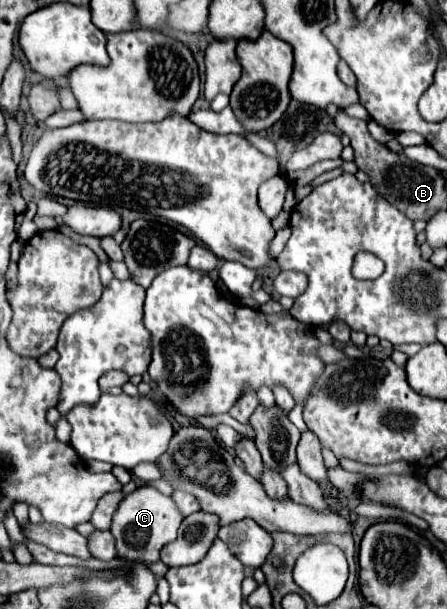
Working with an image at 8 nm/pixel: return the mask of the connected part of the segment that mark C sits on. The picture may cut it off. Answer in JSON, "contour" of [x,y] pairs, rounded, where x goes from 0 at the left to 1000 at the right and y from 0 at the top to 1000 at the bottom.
{"contour":[[[311,798],[298,811],[280,814],[266,824],[266,834],[248,854],[248,877],[257,880],[262,916],[293,920],[293,923],[351,923],[360,900],[396,883],[396,867],[409,847],[383,814],[360,811],[338,798]]]}

